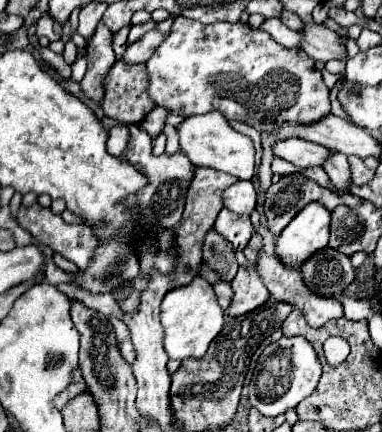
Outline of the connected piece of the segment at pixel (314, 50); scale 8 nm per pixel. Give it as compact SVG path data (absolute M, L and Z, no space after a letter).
M314 22L304 24L302 36L304 36L302 50L310 58L322 60L322 62L328 62L332 58L348 60L348 52L346 52L346 46L342 46L340 36L328 28L324 28L322 24L314 24Z

